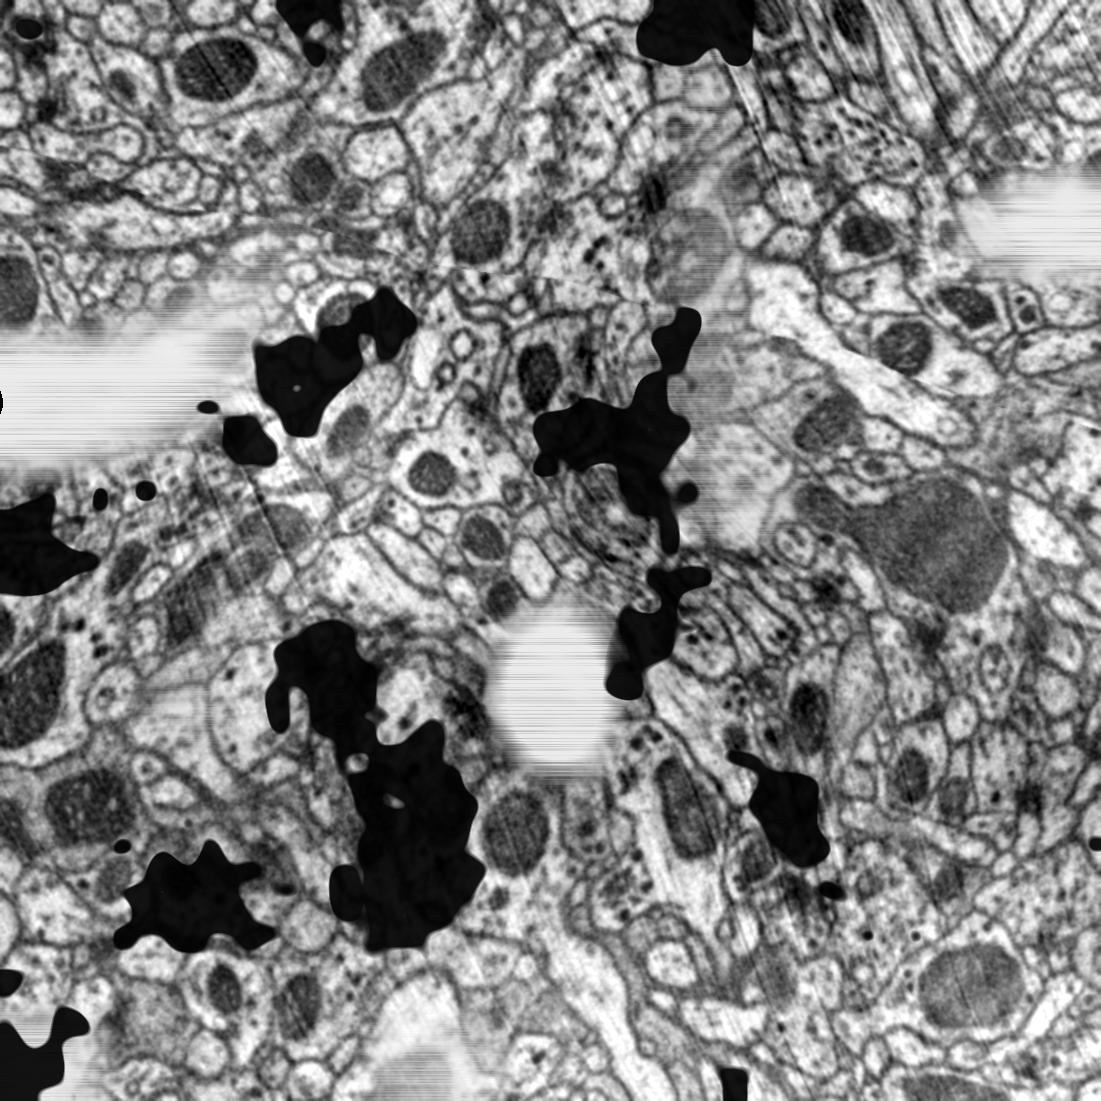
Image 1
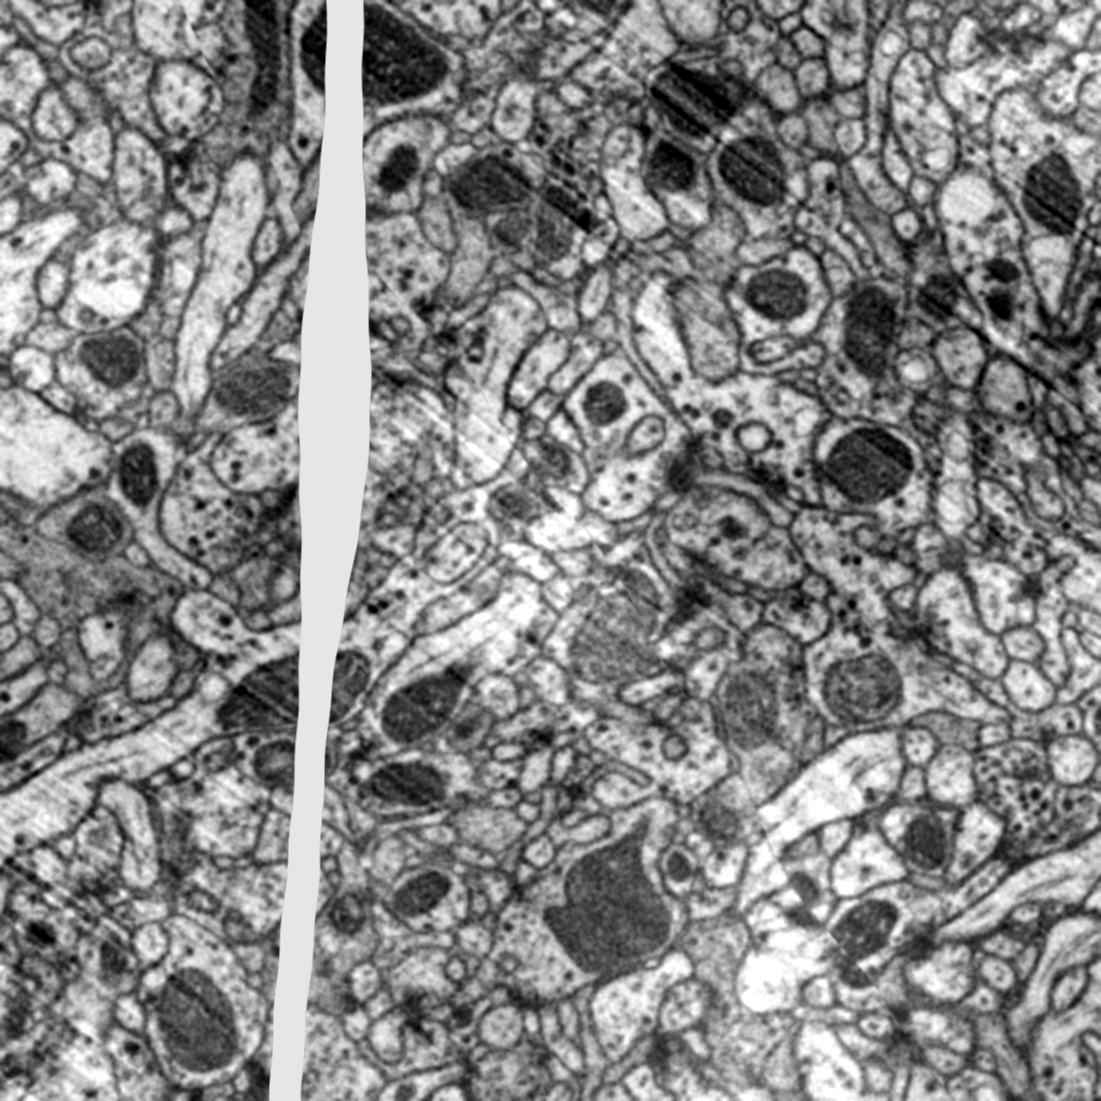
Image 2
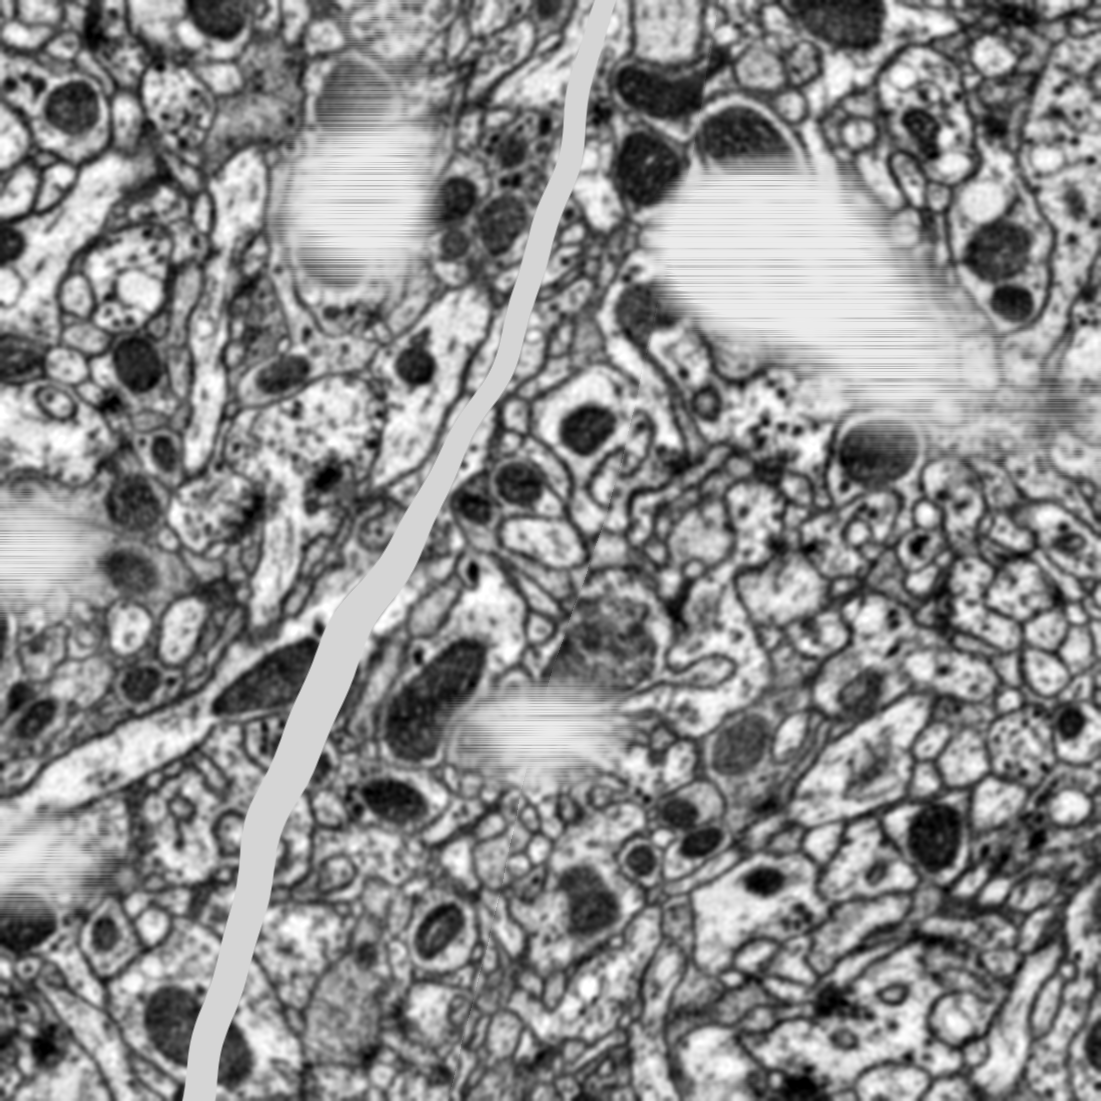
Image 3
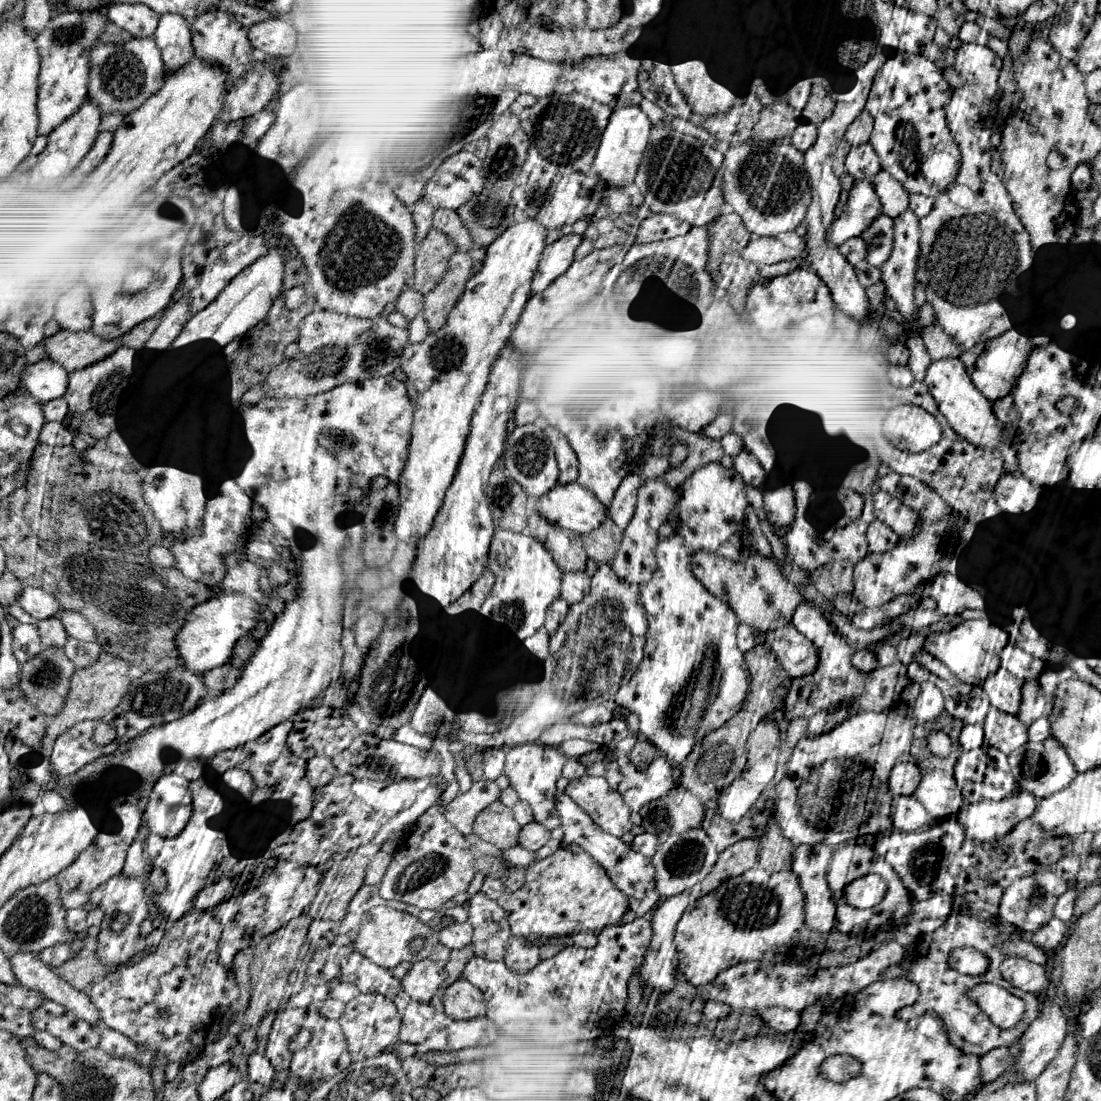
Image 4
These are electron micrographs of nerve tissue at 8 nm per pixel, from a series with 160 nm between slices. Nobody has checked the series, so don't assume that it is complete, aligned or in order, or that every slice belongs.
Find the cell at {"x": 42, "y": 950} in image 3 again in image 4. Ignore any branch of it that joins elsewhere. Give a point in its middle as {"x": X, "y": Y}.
{"x": 35, "y": 918}

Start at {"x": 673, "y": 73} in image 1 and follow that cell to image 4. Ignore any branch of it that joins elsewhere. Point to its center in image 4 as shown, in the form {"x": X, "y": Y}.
{"x": 1004, "y": 690}

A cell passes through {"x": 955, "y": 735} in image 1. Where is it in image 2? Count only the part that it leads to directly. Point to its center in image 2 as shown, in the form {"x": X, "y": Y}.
{"x": 474, "y": 939}

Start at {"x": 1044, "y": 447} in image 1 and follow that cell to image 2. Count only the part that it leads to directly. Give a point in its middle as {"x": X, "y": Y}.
{"x": 739, "y": 1041}

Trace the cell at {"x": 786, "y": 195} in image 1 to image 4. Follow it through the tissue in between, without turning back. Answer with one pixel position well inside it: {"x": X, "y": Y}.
{"x": 938, "y": 793}

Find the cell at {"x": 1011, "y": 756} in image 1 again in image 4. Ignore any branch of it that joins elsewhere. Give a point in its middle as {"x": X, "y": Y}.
{"x": 385, "y": 935}

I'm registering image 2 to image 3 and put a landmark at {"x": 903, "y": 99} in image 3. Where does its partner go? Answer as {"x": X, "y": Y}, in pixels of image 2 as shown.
{"x": 895, "y": 100}

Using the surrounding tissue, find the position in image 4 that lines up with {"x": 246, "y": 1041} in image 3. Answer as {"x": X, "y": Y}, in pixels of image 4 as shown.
{"x": 206, "y": 1004}

